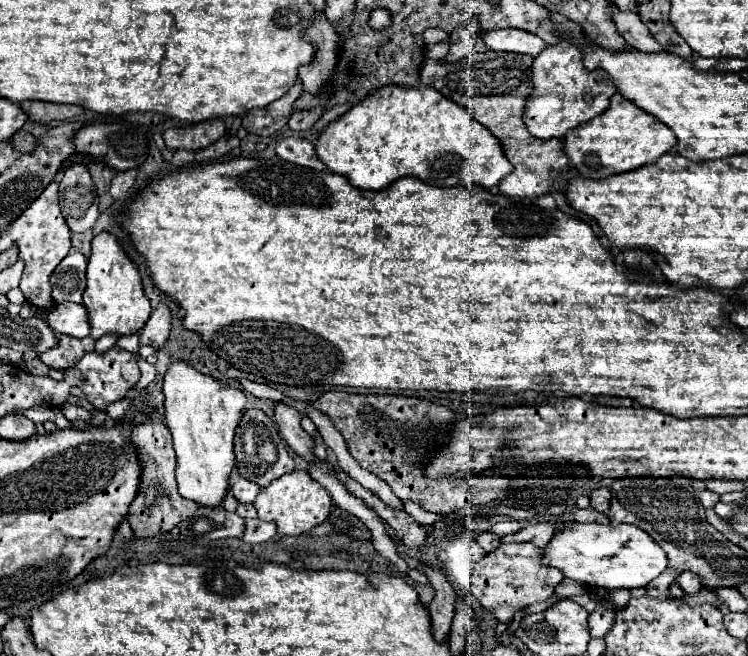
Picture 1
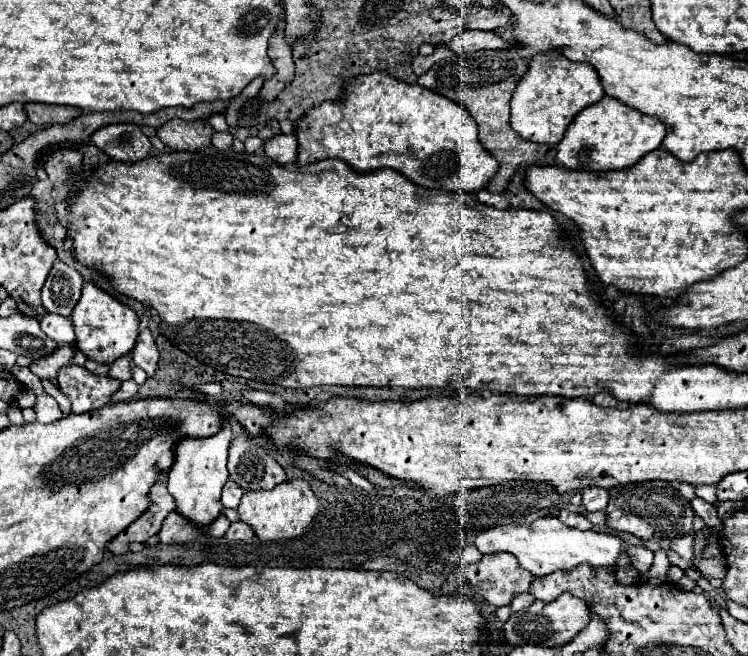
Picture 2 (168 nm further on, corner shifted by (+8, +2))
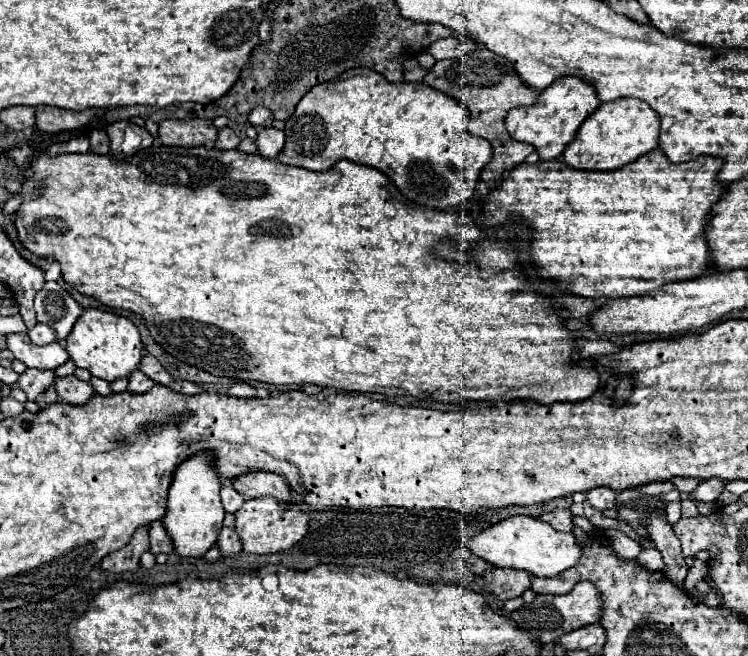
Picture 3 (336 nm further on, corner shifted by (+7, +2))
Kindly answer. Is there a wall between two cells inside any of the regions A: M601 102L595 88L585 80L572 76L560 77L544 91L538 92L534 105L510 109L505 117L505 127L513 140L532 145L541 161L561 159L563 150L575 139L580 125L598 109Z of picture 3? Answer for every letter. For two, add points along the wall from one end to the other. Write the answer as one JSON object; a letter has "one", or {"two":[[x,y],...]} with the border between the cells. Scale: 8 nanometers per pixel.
{"A":"one"}

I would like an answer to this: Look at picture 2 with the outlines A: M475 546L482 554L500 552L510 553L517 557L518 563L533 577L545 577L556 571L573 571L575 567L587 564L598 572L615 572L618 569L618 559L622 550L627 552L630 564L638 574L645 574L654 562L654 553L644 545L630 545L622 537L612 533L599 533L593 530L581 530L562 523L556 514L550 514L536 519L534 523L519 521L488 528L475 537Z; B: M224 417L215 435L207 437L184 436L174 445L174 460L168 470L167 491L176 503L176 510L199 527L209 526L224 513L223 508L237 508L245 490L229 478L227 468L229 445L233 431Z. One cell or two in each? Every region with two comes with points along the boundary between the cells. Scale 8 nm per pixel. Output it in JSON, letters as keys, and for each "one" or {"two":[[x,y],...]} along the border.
{"A":"one","B":{"two":[[228,477],[220,492],[220,502],[223,507]]}}

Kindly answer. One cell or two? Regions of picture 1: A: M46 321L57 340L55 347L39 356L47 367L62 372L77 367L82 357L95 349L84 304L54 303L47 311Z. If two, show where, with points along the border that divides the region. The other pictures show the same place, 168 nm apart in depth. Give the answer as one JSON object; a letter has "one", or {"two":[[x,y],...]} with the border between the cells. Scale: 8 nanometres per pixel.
{"A":{"two":[[56,334],[60,333],[76,338],[88,336]]}}

